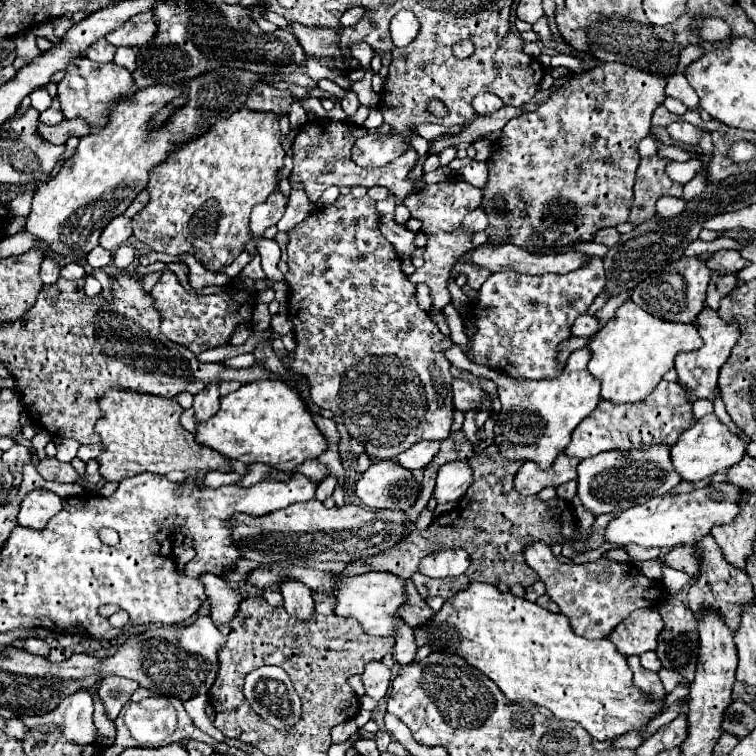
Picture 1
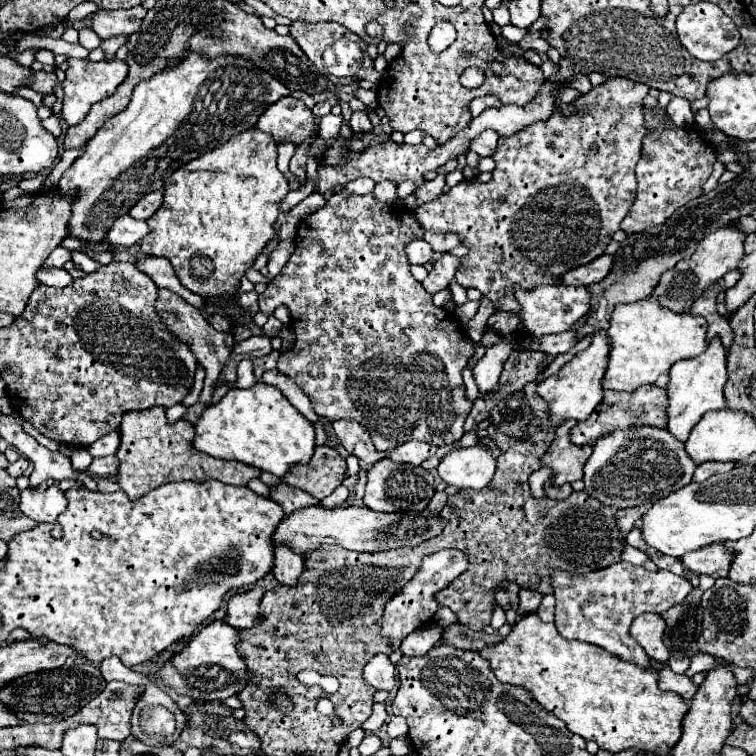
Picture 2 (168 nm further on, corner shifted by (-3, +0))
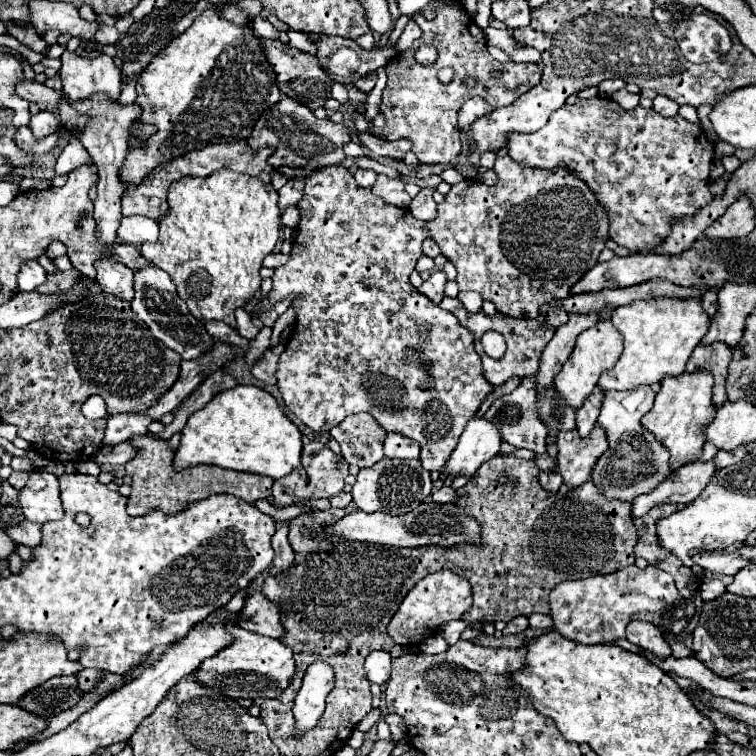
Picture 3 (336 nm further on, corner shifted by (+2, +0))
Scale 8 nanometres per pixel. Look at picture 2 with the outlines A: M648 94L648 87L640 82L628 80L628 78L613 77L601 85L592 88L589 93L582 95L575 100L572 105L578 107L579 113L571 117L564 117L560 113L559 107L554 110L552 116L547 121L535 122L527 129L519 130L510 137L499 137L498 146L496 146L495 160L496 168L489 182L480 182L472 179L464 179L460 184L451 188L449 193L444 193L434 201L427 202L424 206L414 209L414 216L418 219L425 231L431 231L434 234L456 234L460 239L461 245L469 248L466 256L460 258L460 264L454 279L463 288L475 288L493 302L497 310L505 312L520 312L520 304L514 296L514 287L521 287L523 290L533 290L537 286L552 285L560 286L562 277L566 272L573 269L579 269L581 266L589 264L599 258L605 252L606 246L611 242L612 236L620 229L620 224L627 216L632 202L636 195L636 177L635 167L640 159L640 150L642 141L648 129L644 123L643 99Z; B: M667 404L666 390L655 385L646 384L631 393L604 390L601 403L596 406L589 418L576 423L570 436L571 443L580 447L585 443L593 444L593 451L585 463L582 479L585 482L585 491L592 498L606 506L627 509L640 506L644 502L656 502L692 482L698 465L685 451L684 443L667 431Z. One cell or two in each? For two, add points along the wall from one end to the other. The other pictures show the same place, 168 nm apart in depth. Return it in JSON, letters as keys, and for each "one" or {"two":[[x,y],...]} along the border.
{"A":"one","B":{"two":[[665,429],[648,424],[634,424],[625,429],[613,428],[603,433],[593,444]]}}

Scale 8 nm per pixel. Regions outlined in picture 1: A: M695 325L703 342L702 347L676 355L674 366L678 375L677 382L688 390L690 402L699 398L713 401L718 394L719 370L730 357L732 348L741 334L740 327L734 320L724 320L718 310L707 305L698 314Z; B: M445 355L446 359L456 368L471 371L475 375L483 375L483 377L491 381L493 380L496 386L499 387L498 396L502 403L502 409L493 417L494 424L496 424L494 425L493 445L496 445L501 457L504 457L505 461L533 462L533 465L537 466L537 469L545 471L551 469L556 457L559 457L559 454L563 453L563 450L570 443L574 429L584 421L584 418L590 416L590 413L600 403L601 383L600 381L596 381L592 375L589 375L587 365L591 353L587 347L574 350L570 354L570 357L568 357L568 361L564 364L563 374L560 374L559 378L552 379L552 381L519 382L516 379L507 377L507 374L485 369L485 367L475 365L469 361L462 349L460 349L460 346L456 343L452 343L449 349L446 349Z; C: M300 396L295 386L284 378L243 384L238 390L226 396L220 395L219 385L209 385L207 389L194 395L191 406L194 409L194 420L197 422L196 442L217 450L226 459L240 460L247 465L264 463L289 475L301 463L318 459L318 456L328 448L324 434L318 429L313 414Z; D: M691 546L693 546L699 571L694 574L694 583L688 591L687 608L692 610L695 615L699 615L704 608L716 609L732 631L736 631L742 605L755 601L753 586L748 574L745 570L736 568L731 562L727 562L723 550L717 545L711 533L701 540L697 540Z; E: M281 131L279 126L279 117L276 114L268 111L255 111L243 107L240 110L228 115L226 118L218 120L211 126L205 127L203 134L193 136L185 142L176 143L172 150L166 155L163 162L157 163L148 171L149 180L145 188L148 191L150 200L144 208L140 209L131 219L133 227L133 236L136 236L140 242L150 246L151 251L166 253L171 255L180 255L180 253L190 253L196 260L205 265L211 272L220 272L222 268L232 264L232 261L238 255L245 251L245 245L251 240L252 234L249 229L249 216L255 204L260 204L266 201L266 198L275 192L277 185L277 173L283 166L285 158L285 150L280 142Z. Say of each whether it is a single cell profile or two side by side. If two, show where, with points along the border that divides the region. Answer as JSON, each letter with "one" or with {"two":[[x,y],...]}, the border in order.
{"A":"one","B":"one","C":{"two":[[221,396],[217,410],[208,419],[197,423]]},"D":"one","E":"one"}

